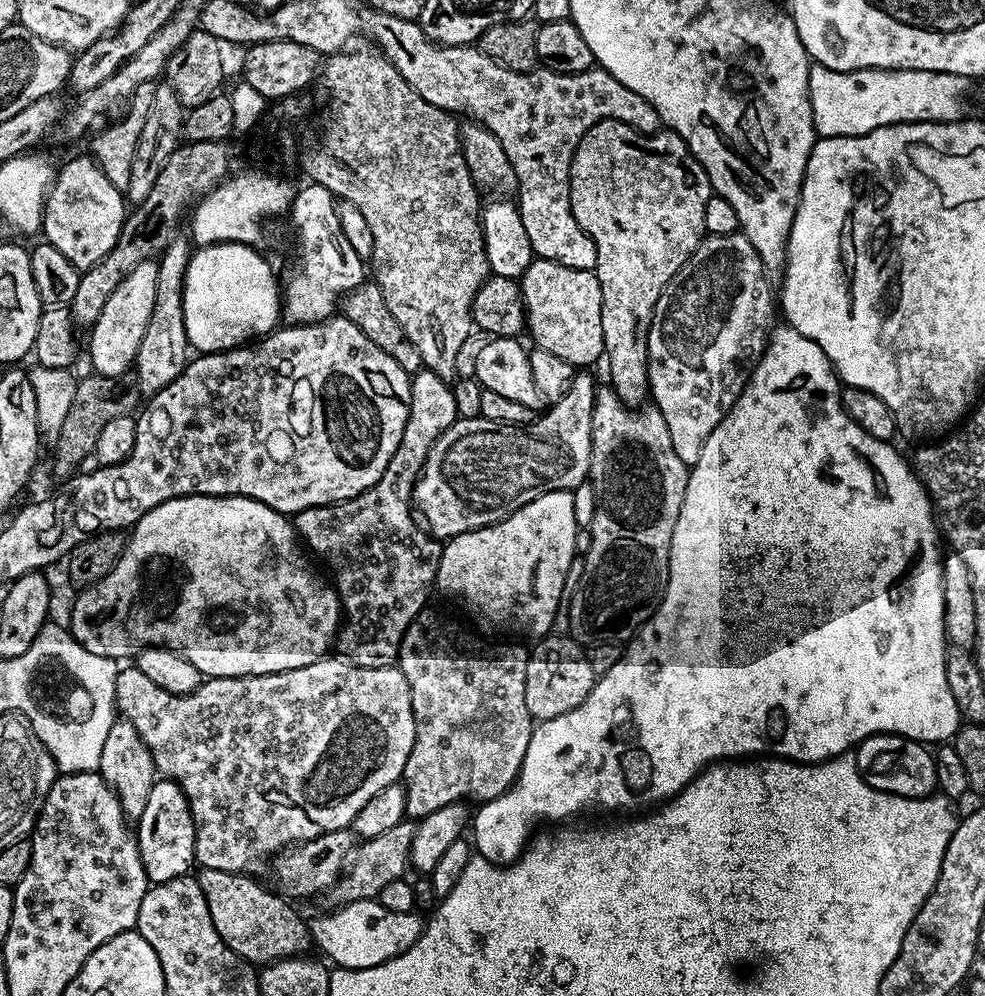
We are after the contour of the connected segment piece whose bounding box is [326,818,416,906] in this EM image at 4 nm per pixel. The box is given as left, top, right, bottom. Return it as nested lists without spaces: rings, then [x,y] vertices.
[[[405,818],[398,826],[386,830],[386,834],[378,834],[378,838],[360,840],[344,865],[340,879],[328,889],[326,899],[332,906],[343,906],[355,900],[375,900],[388,883],[405,879],[407,872],[404,871],[410,868],[408,859],[415,833],[416,824]]]

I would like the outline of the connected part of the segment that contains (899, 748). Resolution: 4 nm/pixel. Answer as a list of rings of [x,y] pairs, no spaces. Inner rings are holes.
[[[883,732],[881,736],[868,736],[854,749],[856,769],[874,790],[905,796],[911,800],[922,800],[937,791],[936,762],[933,753],[928,753],[924,748],[927,747],[921,741],[894,736],[890,732]]]

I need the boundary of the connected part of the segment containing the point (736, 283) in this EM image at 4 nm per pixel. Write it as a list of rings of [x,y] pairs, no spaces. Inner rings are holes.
[[[737,230],[721,236],[708,234],[700,241],[700,245],[694,250],[692,257],[684,263],[682,270],[678,270],[678,274],[674,274],[674,278],[666,286],[666,290],[662,290],[662,294],[658,298],[648,335],[648,386],[654,406],[662,414],[662,418],[666,418],[666,426],[672,435],[674,450],[678,450],[678,458],[682,458],[684,464],[691,466],[698,462],[698,454],[702,454],[702,446],[706,442],[706,438],[710,438],[714,426],[718,426],[718,422],[722,422],[724,415],[732,409],[732,403],[736,401],[737,396],[742,394],[742,390],[748,384],[748,377],[752,369],[764,355],[764,348],[768,345],[768,338],[772,334],[774,321],[777,319],[775,316],[778,316],[774,288],[772,292],[768,280],[770,280],[770,276],[764,271],[764,263],[758,250],[754,250],[754,246],[745,238],[743,232]]]

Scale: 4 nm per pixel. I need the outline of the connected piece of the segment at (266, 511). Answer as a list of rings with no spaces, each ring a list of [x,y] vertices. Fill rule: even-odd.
[[[175,496],[172,500],[167,500],[158,506],[154,506],[154,510],[147,512],[147,514],[134,525],[124,545],[122,558],[118,558],[114,570],[110,570],[110,574],[106,574],[106,578],[102,578],[97,584],[93,584],[79,593],[80,597],[72,604],[72,624],[70,623],[72,639],[79,642],[86,650],[90,650],[90,654],[102,654],[117,662],[123,661],[123,656],[128,656],[128,658],[135,657],[136,653],[142,648],[169,648],[178,654],[182,654],[182,658],[186,658],[186,662],[194,662],[194,666],[198,666],[201,677],[204,678],[211,678],[214,676],[265,676],[266,674],[274,674],[275,672],[298,670],[298,666],[310,666],[310,662],[321,659],[327,653],[325,651],[331,640],[333,643],[334,637],[337,635],[342,622],[342,609],[339,596],[335,589],[329,585],[327,587],[310,569],[308,569],[307,559],[309,560],[309,557],[302,551],[302,544],[297,537],[293,521],[283,512],[276,512],[270,506],[266,506],[262,502],[251,500],[245,496]]]

